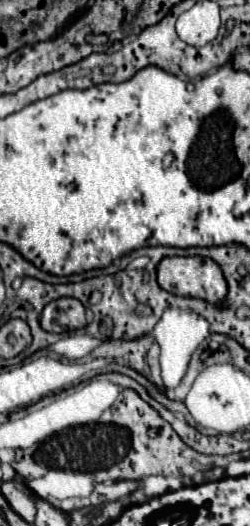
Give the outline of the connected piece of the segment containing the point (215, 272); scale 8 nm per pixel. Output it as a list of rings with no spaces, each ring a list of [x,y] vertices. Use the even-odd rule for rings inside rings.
[[[201,256],[163,258],[157,266],[159,286],[177,296],[195,296],[209,302],[221,302],[227,294],[227,282],[219,264]]]

